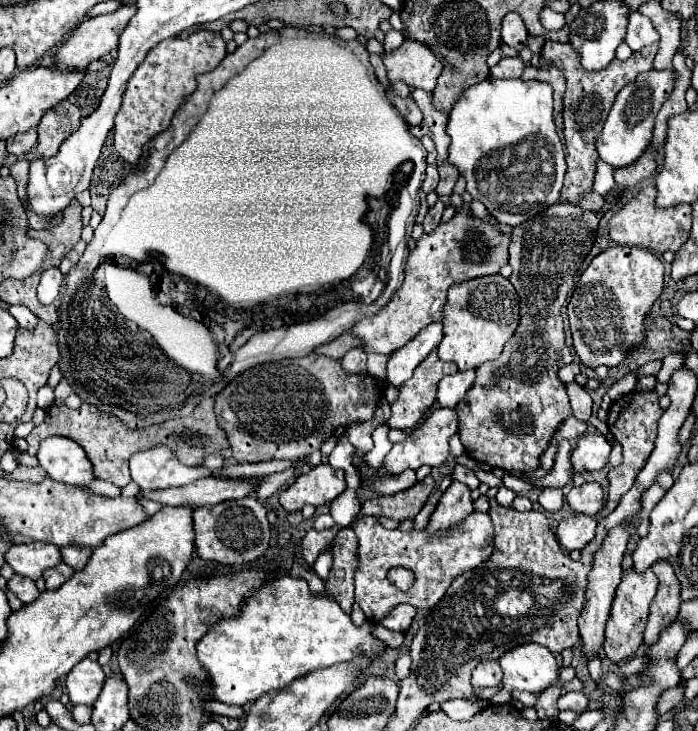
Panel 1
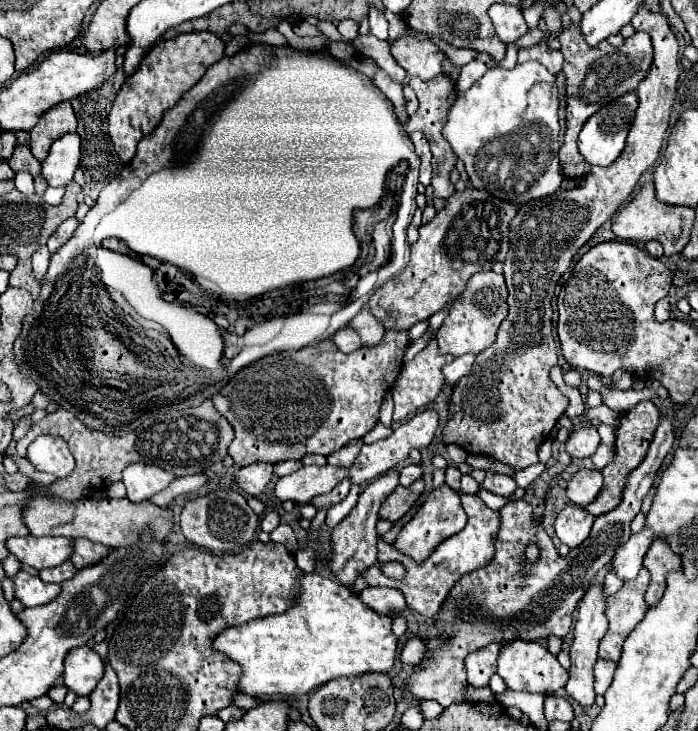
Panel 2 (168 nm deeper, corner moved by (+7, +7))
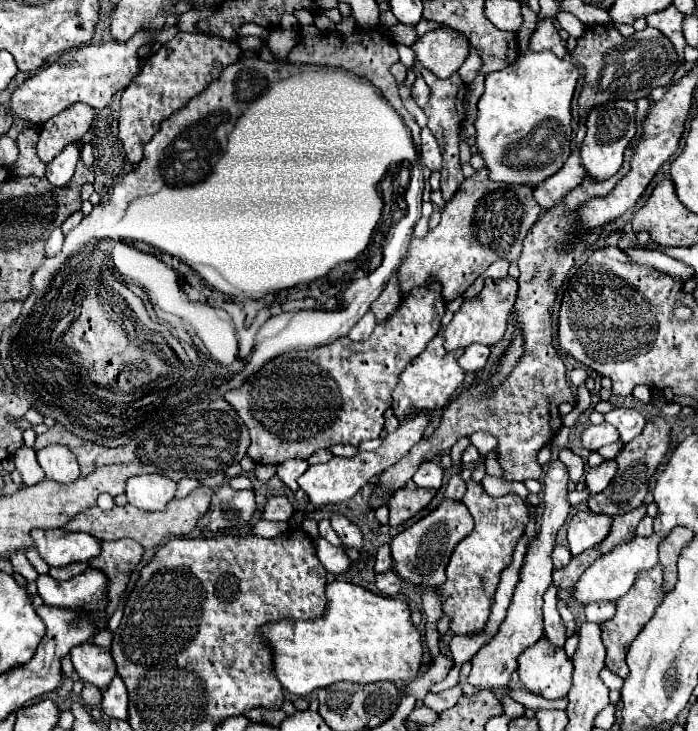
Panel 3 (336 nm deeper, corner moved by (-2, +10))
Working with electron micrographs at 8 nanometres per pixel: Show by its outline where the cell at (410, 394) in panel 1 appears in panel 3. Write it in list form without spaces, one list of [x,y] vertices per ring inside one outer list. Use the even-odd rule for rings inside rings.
[[[439,332],[427,348],[405,368],[405,372],[399,378],[397,388],[393,390],[393,410],[397,418],[407,418],[417,412],[431,412],[443,408],[453,394],[459,390],[459,386],[465,380],[465,372],[459,368],[457,360],[463,354],[463,350],[447,352],[443,348],[443,334]]]

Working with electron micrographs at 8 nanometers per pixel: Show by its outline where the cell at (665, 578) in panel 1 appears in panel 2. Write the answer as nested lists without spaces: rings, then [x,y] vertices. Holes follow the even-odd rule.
[[[656,539],[644,557],[644,567],[650,571],[650,585],[646,591],[646,603],[658,603],[664,589],[666,589],[666,573],[680,569],[682,559],[680,555],[672,553],[666,539]]]

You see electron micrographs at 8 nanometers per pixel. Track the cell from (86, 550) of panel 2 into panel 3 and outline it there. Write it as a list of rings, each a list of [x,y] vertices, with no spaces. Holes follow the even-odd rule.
[[[129,538],[117,542],[101,542],[99,556],[89,560],[89,566],[95,570],[105,572],[109,578],[109,604],[106,608],[106,621],[116,611],[121,602],[121,596],[127,588],[129,574],[135,570],[143,556],[143,548]]]

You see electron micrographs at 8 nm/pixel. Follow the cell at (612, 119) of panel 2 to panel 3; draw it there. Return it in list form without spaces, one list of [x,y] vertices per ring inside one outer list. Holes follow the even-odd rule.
[[[611,100],[603,106],[597,106],[589,112],[587,118],[587,136],[581,146],[581,160],[587,170],[587,174],[595,180],[607,180],[623,164],[623,154],[635,136],[635,110],[637,104],[629,100]]]

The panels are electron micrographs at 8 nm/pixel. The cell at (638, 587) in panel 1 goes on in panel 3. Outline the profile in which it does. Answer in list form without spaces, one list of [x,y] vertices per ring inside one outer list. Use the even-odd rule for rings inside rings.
[[[661,564],[653,566],[651,570],[639,572],[631,590],[621,596],[617,600],[617,614],[601,624],[603,630],[603,644],[607,648],[607,658],[605,658],[605,666],[615,672],[617,676],[625,678],[625,674],[629,674],[627,664],[625,664],[625,652],[629,648],[629,644],[635,640],[635,636],[641,632],[641,628],[651,620],[655,608],[661,604],[663,600],[663,592],[661,592],[661,582],[663,582],[663,572],[661,572]]]

